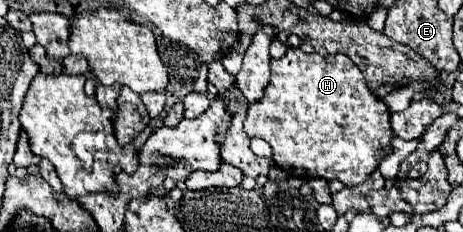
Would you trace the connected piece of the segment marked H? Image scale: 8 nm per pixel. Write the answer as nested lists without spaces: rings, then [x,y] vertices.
[[[288,49],[286,55],[280,57],[280,61],[272,61],[272,65],[272,83],[266,87],[266,95],[260,103],[248,107],[244,121],[248,137],[264,139],[274,151],[274,163],[288,175],[308,179],[322,177],[326,181],[338,179],[346,187],[362,185],[376,171],[380,155],[392,153],[390,141],[394,131],[390,125],[390,109],[384,101],[374,97],[374,93],[366,87],[360,69],[342,53],[332,55],[332,63],[328,63],[318,53],[306,55],[300,49]]]

